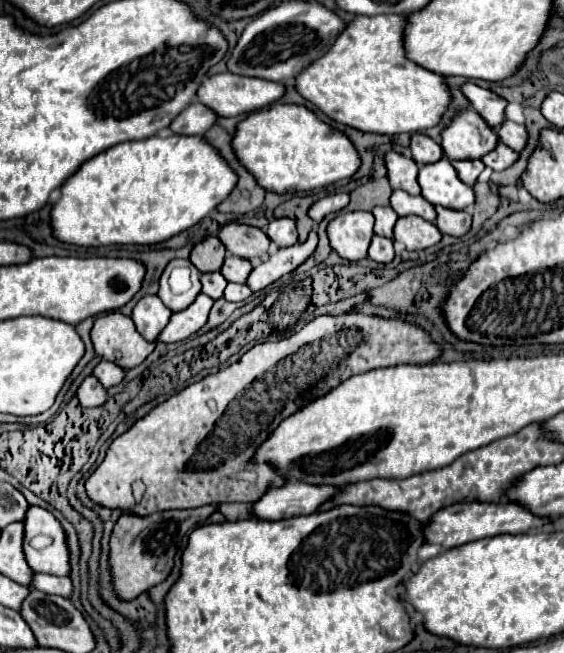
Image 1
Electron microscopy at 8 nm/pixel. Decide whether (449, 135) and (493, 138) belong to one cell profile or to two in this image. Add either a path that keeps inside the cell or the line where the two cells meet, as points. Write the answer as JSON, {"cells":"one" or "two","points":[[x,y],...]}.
{"cells":"one","points":[[479,150],[491,141]]}

